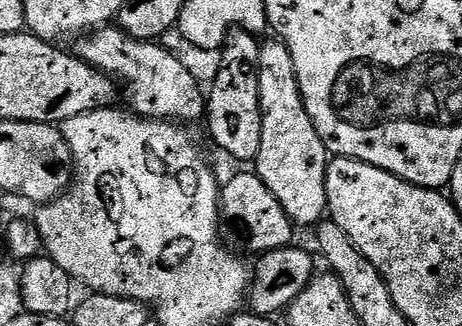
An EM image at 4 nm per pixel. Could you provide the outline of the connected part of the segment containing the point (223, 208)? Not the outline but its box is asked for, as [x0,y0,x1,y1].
[220,171,296,254]

